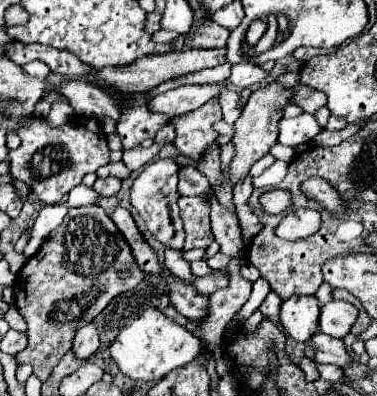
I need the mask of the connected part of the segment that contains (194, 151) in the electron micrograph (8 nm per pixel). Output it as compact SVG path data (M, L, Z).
M217 99L207 101L197 111L173 117L175 131L177 131L175 147L181 153L185 153L187 157L201 163L203 153L211 145L215 145L217 133L213 131L213 123L219 119L221 119L221 107L219 107Z

